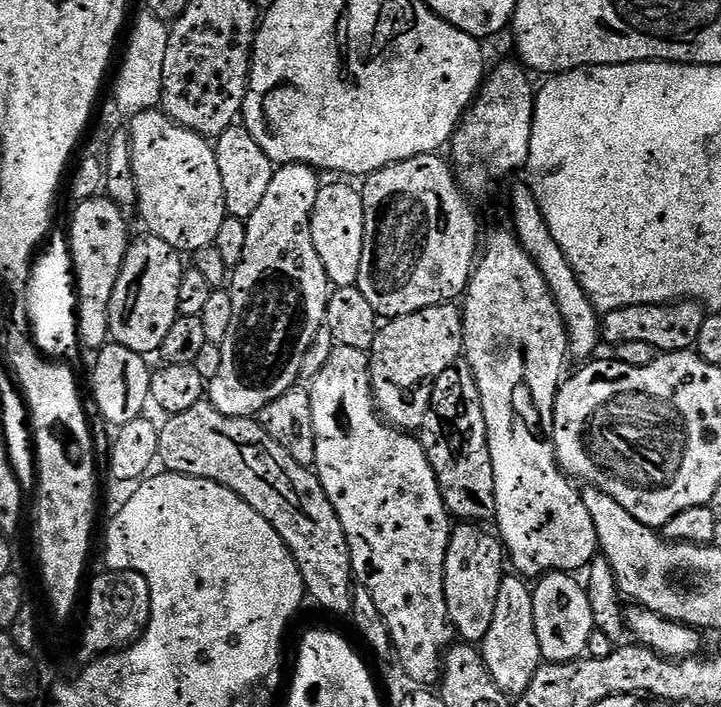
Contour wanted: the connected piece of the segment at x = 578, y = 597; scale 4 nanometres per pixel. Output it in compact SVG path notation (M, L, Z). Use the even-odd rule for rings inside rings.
M552 570L548 573L544 574L544 578L535 586L533 587L533 594L532 594L532 605L534 606L534 622L535 622L535 630L537 631L538 635L538 644L539 650L541 654L541 659L546 661L547 663L553 664L567 664L571 660L581 659L586 653L589 644L589 638L592 637L592 633L596 630L593 622L593 612L589 602L589 596L587 589L578 581L574 580L572 577L573 575L567 574L565 571L562 570Z

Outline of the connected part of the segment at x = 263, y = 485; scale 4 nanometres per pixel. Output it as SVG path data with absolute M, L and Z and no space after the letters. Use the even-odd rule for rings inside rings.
M201 402L167 419L159 429L159 463L169 472L213 480L234 490L274 526L292 551L307 595L328 612L351 613L354 577L348 539L315 471L286 454L255 419L229 415L215 403Z

